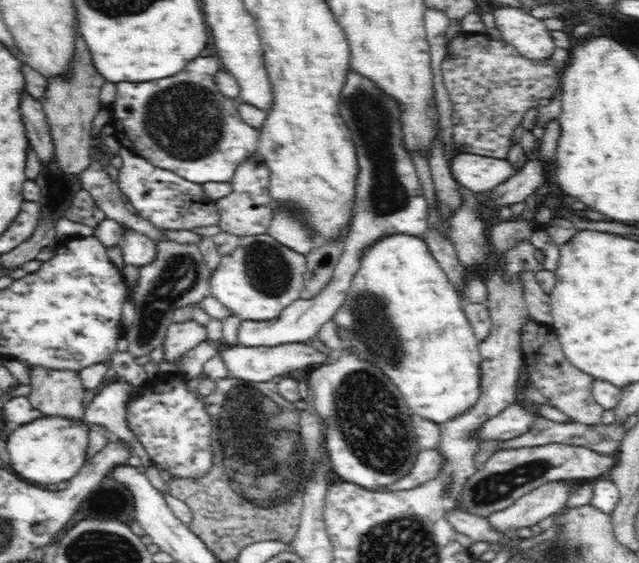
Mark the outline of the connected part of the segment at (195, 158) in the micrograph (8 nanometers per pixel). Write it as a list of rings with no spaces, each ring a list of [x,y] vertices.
[[[208,51],[205,52],[202,58],[194,60],[194,64],[190,64],[188,68],[184,74],[178,74],[166,80],[115,83],[114,100],[108,107],[111,116],[108,123],[113,128],[112,134],[119,139],[121,146],[126,147],[133,155],[141,156],[154,166],[170,170],[190,182],[196,184],[210,181],[232,182],[236,168],[244,160],[254,156],[259,131],[241,120],[237,111],[239,106],[237,99],[223,95],[218,90],[214,74],[220,68],[220,60],[213,51],[211,56],[208,56]]]

